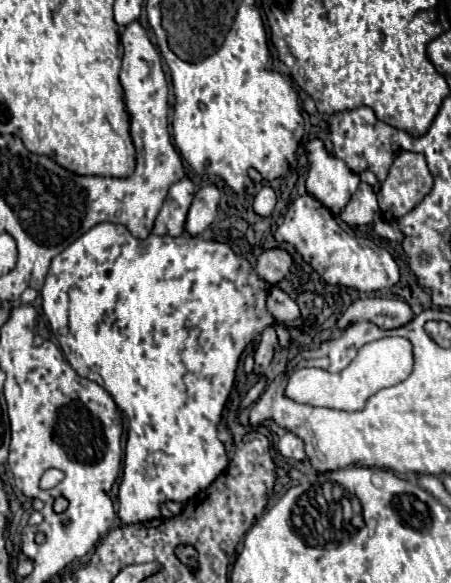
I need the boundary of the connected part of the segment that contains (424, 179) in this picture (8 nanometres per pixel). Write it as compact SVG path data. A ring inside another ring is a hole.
M399 152L383 182L377 200L381 214L387 222L393 222L411 212L431 190L433 176L427 168L423 154Z

